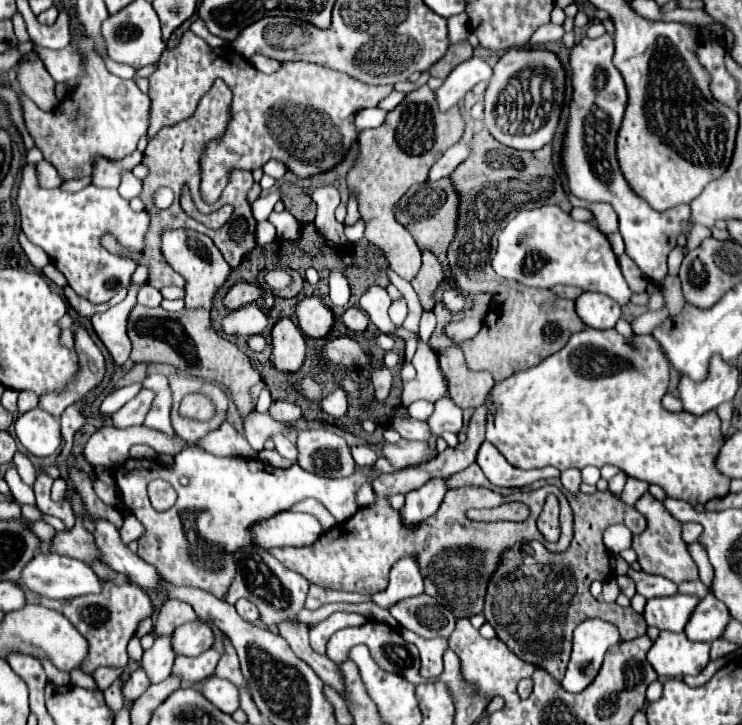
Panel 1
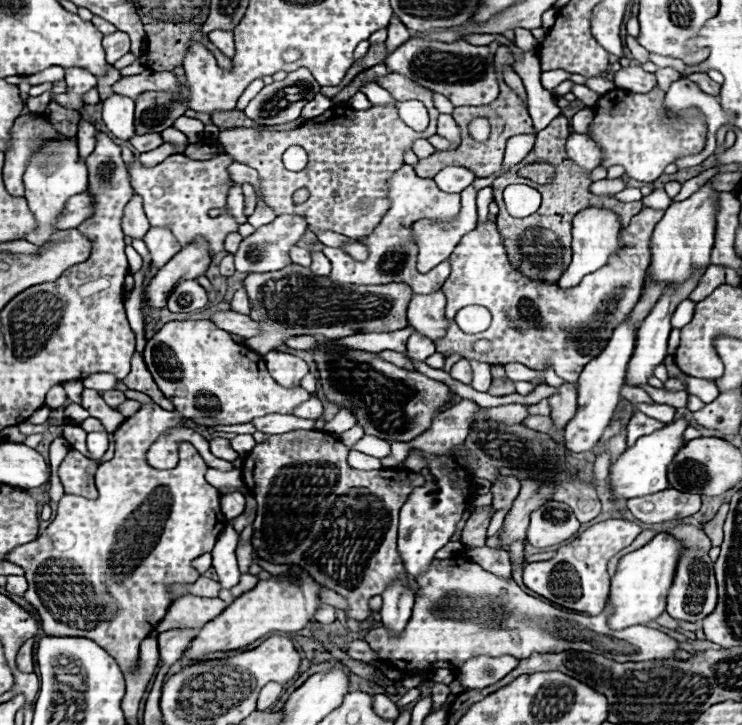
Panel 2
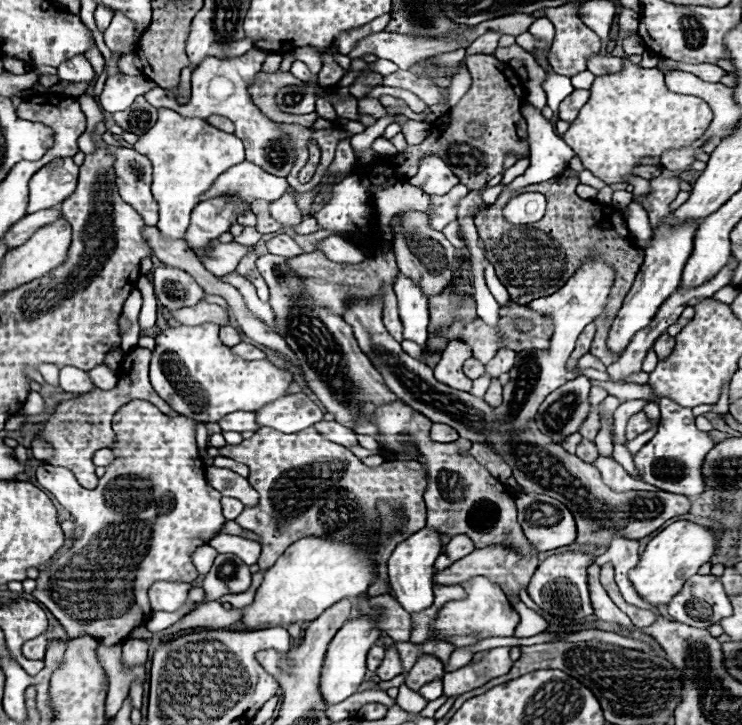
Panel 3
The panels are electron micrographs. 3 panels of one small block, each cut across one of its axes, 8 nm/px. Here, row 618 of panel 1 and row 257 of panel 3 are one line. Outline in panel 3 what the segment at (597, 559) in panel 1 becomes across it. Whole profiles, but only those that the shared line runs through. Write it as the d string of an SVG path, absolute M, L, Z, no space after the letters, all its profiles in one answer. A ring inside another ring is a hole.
M558 174L548 182L524 186L518 190L508 190L504 186L498 200L488 210L476 214L474 224L486 248L488 262L494 264L498 278L508 288L510 298L518 304L530 304L536 298L554 294L558 288L562 288L562 284L566 284L566 280L576 272L576 268L588 258L588 252L594 248L596 254L600 254L612 268L616 268L616 280L606 304L606 316L616 318L624 296L630 292L634 276L644 262L644 252L636 250L622 212L616 214L616 208L612 206L582 200L574 192L576 184L576 176ZM524 192L542 192L548 200L548 214L544 214L544 218L534 224L508 224L502 218L502 208L510 198Z

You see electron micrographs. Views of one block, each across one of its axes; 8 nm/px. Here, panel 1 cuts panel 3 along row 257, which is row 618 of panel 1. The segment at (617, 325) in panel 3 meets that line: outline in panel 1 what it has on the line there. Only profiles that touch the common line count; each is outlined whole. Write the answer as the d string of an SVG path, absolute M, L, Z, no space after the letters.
M674 594L670 598L650 598L644 608L644 618L648 626L656 626L658 630L682 632L698 602L700 598L690 594Z

